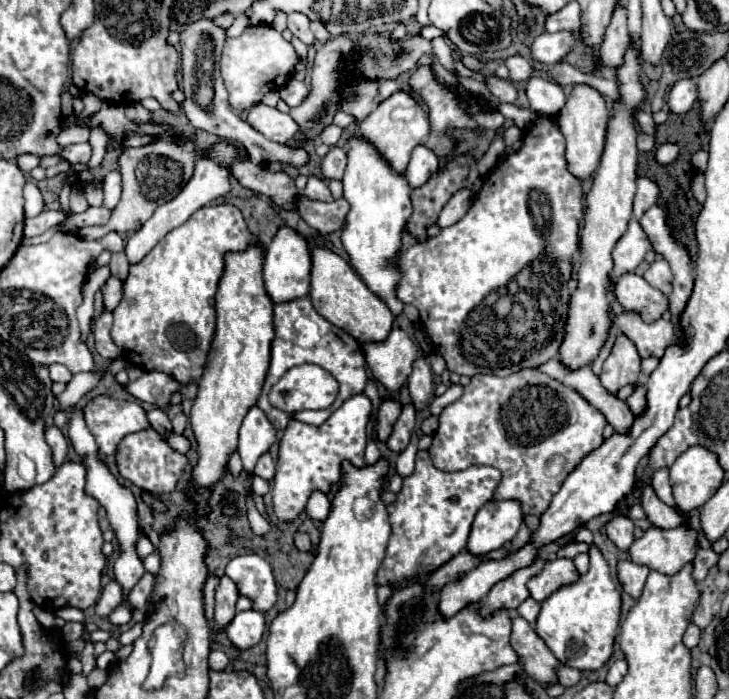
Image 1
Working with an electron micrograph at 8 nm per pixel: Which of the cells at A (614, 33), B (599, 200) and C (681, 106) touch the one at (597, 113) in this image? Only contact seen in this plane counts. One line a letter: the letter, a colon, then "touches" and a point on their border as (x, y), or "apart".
A: apart
B: touches (604, 140)
C: apart

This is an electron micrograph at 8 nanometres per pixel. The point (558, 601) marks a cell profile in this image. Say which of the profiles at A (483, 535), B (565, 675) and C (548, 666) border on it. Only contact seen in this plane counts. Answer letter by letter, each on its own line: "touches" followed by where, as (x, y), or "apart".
A: apart
B: touches (570, 666)
C: touches (545, 643)

